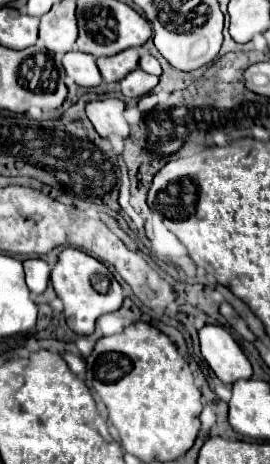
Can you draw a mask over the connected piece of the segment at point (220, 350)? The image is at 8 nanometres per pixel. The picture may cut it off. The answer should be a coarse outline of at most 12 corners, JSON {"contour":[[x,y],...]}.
{"contour":[[223,326],[199,330],[203,358],[221,382],[251,376],[247,356]]}

